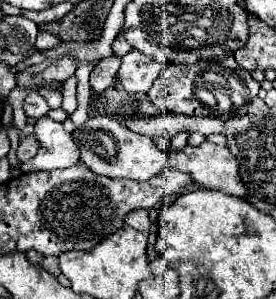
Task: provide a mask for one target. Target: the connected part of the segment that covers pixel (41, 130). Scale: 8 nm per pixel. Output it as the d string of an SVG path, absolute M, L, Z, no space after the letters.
M48 116L38 118L34 126L34 136L42 144L42 148L36 154L36 158L20 166L22 172L70 168L76 162L80 162L80 150L76 150L76 142L72 142L72 134L64 132L60 122L54 122Z

